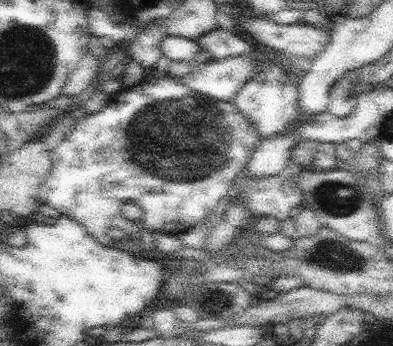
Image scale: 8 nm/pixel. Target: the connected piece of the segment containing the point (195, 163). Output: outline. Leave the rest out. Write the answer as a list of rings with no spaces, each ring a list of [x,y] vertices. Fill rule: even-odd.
[[[166,76],[165,78],[144,79],[142,83],[126,90],[125,94],[122,88],[117,87],[114,88],[114,93],[116,94],[110,98],[110,108],[106,106],[106,110],[100,110],[94,116],[88,116],[88,118],[80,120],[78,126],[70,130],[72,132],[66,136],[66,140],[62,140],[62,146],[52,150],[52,160],[54,162],[48,178],[40,186],[39,203],[50,205],[58,209],[62,215],[74,218],[74,220],[82,223],[87,228],[87,232],[95,236],[102,244],[106,246],[115,245],[118,246],[118,249],[124,248],[124,244],[128,244],[128,240],[126,242],[121,242],[121,240],[112,241],[110,235],[112,228],[122,229],[126,238],[126,234],[130,234],[130,236],[138,234],[138,236],[141,236],[139,230],[144,227],[153,233],[162,232],[177,235],[188,231],[195,225],[204,223],[206,218],[212,219],[227,198],[228,191],[232,189],[236,177],[246,168],[247,162],[253,155],[253,150],[261,143],[261,136],[258,134],[256,126],[248,120],[248,116],[244,116],[240,110],[237,110],[232,101],[222,102],[222,100],[214,100],[214,98],[198,94],[192,88],[188,88],[186,84],[182,84],[178,77],[168,78]],[[122,204],[132,204],[132,206],[126,206],[126,208],[139,209],[139,215],[135,216],[130,210],[128,210],[130,214],[122,214]]]

